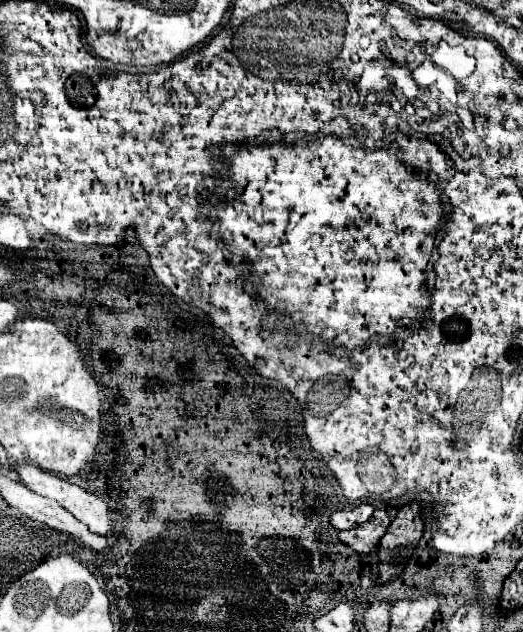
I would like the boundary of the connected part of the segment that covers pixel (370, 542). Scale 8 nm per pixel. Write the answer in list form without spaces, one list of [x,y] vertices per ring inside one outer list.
[[[377,508],[373,512],[373,516],[361,524],[359,528],[351,528],[351,530],[343,530],[337,534],[337,538],[347,544],[351,550],[355,550],[361,556],[369,556],[377,550],[377,544],[381,540],[381,536],[385,534],[387,526],[389,526],[389,516],[385,510]]]

